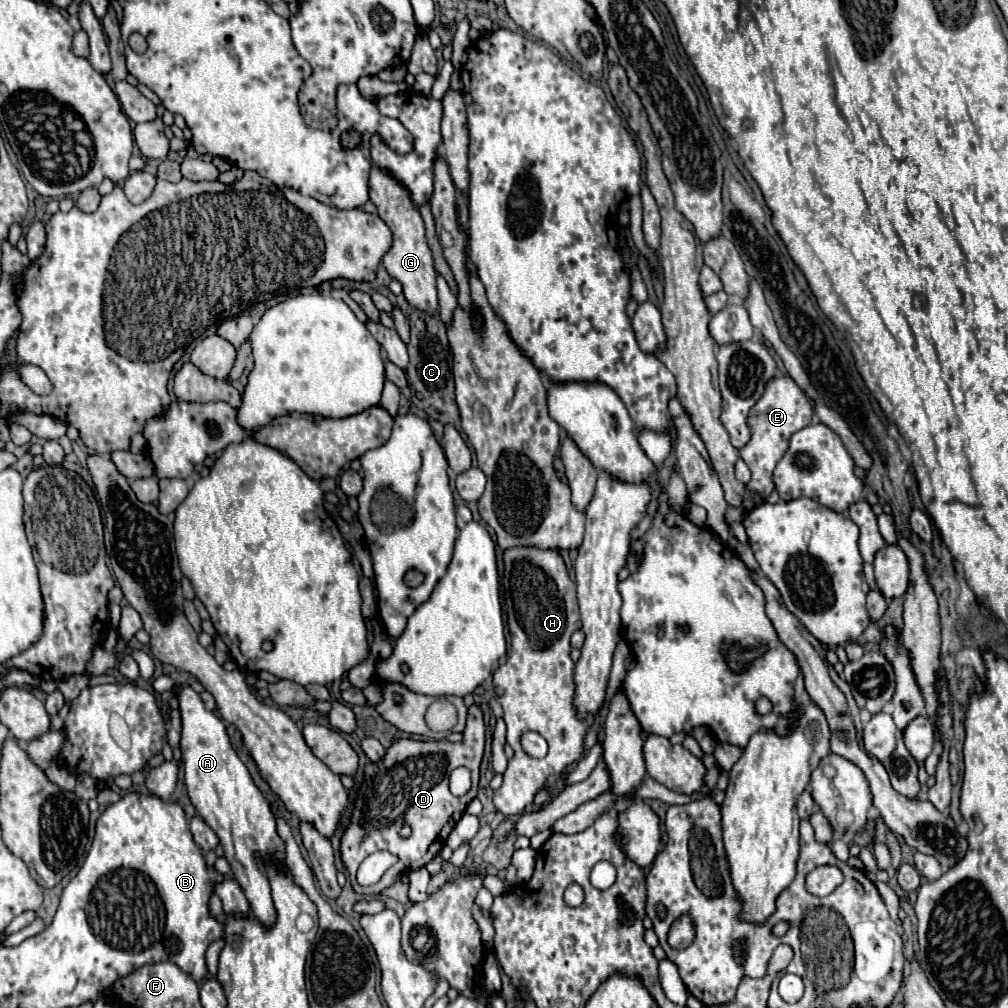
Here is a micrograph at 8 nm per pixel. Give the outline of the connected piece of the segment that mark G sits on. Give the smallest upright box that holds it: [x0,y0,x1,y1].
[370,166,438,314]

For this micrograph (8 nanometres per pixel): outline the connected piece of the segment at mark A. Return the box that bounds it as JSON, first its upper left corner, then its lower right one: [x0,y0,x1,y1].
[178,688,286,926]

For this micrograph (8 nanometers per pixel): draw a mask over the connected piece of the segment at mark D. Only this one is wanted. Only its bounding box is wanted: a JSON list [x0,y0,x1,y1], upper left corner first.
[340,704,486,894]

